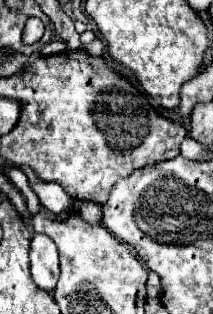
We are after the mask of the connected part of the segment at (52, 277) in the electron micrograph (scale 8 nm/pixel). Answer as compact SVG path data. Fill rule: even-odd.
M39 233L31 239L31 277L41 291L53 291L59 279L57 247L49 237Z

